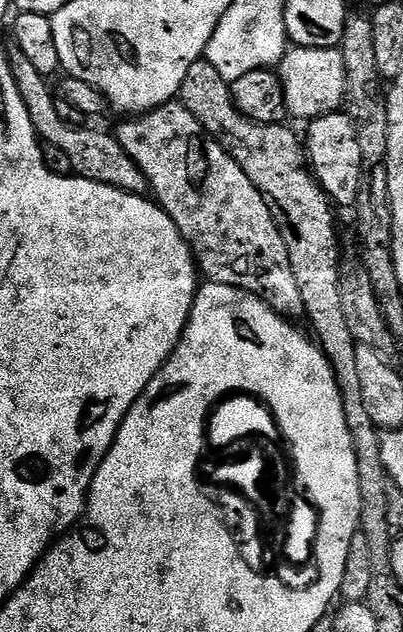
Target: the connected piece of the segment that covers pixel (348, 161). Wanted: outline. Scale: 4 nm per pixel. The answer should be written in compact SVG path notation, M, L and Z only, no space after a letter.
M343 111L326 113L316 117L306 129L305 152L316 182L336 206L354 206L359 199L365 170L361 146L357 143L357 127L353 127L353 119Z

